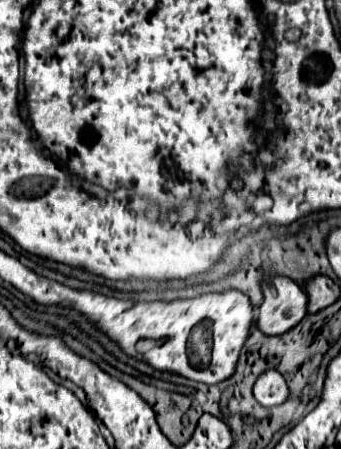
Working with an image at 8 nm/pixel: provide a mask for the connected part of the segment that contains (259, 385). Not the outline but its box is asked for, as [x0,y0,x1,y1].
[254,369,290,407]

